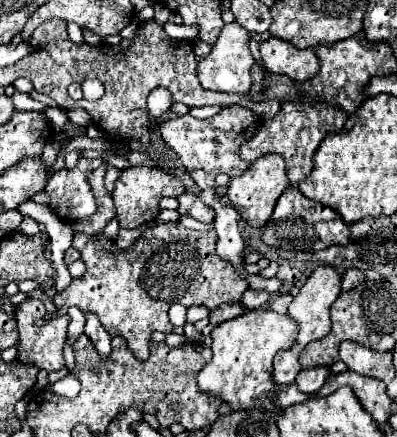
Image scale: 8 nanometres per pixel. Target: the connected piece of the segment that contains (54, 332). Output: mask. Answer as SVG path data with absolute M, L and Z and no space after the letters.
M38 299L24 301L16 307L16 321L18 321L18 333L20 333L18 359L22 363L32 363L34 367L50 373L50 371L60 371L64 367L62 347L64 347L64 341L66 341L66 329L68 329L70 317L54 317L50 323L38 327L35 320L43 318L46 312L44 304Z

